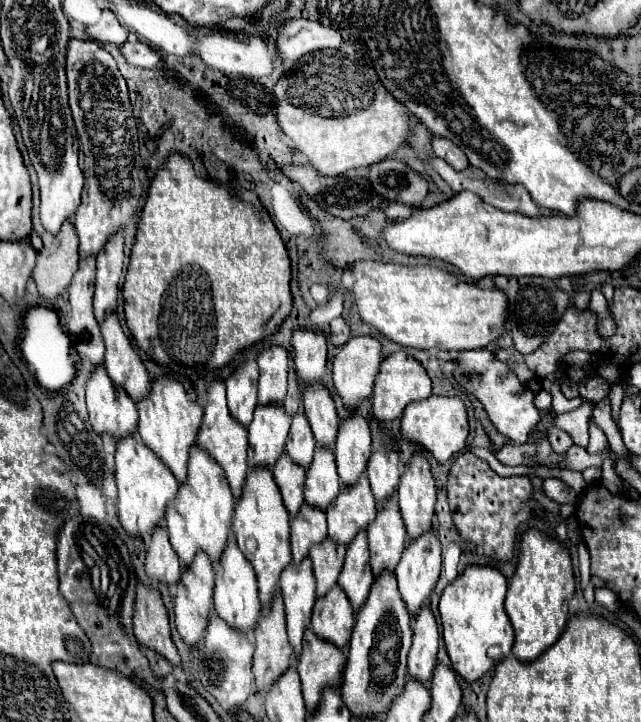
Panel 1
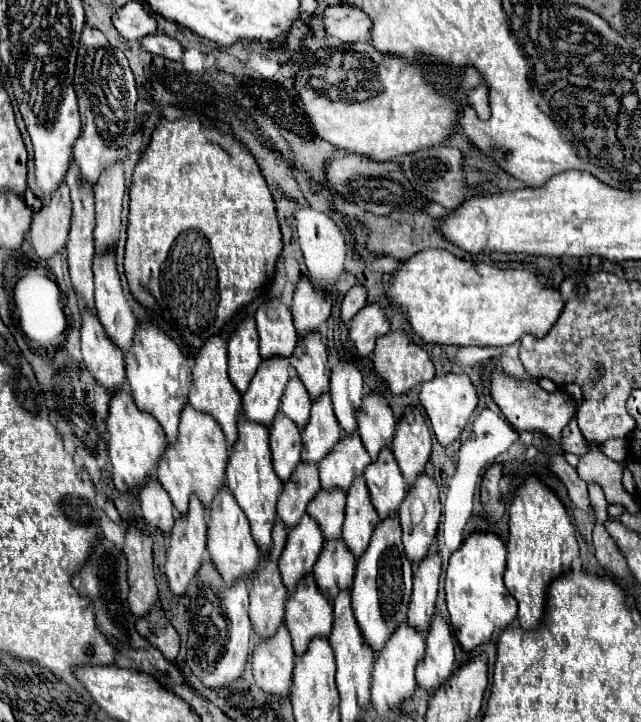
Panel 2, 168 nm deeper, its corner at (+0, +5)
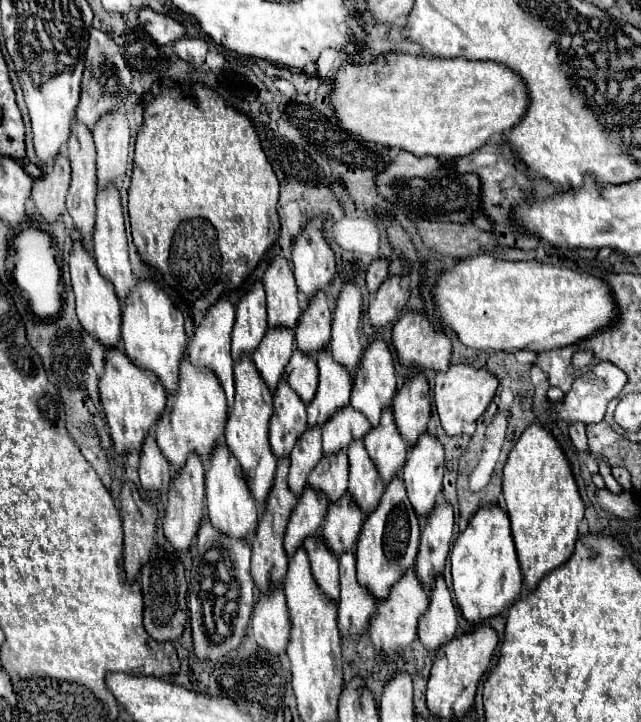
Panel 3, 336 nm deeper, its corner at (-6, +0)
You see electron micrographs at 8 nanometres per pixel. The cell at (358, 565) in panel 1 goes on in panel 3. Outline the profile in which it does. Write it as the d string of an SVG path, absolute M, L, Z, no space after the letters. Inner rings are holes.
M352 440L348 446L350 460L350 484L348 492L358 500L364 514L368 514L380 500L384 492L384 482L378 476L378 470L364 448L362 440Z

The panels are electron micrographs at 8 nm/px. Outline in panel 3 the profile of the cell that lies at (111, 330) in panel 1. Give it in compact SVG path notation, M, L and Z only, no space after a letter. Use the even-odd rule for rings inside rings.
M110 182L106 188L98 188L96 194L96 224L94 224L94 256L98 262L100 272L114 284L116 294L120 302L124 302L126 292L134 284L130 260L128 260L128 244L126 244L126 232L124 232L124 216L122 216L122 206L120 206L120 194L118 188Z

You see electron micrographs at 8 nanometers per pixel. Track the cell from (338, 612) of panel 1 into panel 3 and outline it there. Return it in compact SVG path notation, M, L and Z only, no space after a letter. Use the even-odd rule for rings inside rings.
M348 492L336 502L328 504L322 536L336 556L342 556L344 550L354 550L358 532L362 528L362 518L362 510Z

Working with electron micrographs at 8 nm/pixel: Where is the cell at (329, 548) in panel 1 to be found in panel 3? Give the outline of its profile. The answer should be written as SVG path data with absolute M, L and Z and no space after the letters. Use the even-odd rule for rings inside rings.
M346 452L322 454L322 460L308 476L308 484L322 490L330 502L338 500L348 490L348 458Z

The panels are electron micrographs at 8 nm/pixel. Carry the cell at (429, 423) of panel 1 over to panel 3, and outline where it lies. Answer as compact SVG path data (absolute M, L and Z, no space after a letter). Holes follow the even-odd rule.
M466 362L452 364L446 372L438 372L434 386L434 400L446 434L458 436L462 434L464 424L474 424L492 402L496 388L498 388L498 378L492 372L488 372L486 368L476 368Z

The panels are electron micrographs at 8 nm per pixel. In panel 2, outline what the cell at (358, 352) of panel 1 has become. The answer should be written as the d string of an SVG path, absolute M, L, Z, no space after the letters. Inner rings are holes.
M370 305L370 307L360 309L354 315L354 319L350 323L350 333L348 333L350 341L356 349L356 355L360 359L368 359L372 355L376 339L386 335L388 329L390 329L388 317L382 307Z

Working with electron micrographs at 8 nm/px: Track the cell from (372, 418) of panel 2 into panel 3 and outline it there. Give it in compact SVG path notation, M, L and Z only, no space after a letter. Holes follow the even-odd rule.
M374 338L364 348L362 360L358 364L354 384L352 384L350 404L352 404L352 408L366 414L370 424L378 424L382 410L392 404L394 394L396 394L396 370L394 370L394 358L392 358L392 352L390 352L390 344L382 338Z

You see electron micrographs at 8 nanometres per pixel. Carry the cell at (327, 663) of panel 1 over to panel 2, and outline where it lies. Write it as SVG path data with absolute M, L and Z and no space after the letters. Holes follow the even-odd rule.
M308 579L286 603L286 627L292 635L296 655L304 655L308 643L316 637L328 637L332 631L332 605L316 591L314 579Z

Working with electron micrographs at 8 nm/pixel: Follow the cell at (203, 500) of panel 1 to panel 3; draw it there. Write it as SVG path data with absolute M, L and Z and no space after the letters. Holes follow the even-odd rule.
M184 354L178 374L178 388L166 398L166 408L162 410L162 416L158 418L154 428L156 442L174 470L182 468L190 452L198 452L202 460L208 460L214 444L220 442L224 436L226 414L226 396L222 392L222 384L214 378L214 372L208 368L194 366L190 356Z

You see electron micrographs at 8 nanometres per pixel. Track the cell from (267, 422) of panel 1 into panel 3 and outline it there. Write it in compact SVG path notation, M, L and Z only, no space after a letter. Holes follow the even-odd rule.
M268 328L262 344L252 352L252 358L266 380L266 386L274 390L284 376L284 368L294 350L294 330L290 328Z

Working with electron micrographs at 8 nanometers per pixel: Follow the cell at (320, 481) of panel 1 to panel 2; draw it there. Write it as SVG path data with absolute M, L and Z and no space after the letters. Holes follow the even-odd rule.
M324 393L312 403L308 427L302 431L302 463L320 465L320 461L334 451L340 441L340 425L332 411L330 395Z

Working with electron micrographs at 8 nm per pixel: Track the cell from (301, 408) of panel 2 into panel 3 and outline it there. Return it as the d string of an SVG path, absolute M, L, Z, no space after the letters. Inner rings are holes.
M296 348L286 366L286 380L292 384L292 388L304 402L310 402L318 386L316 360L310 354L304 354Z

